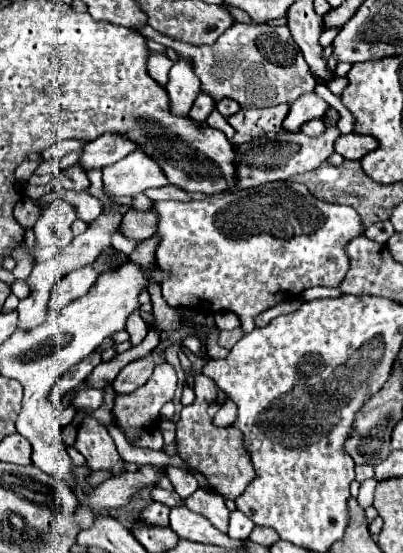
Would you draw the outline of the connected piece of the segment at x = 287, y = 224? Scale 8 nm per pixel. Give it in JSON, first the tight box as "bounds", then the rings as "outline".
{"bounds":[152,181,362,335],"outline":[[[276,181],[276,183],[266,183],[260,187],[252,187],[252,189],[242,189],[242,191],[234,191],[234,193],[220,193],[220,195],[210,195],[204,197],[200,201],[156,201],[154,203],[154,211],[156,211],[156,233],[152,237],[158,239],[158,247],[156,247],[156,263],[158,267],[168,275],[164,279],[164,301],[178,309],[178,307],[206,307],[212,313],[218,311],[232,311],[240,317],[242,323],[242,331],[244,335],[250,333],[254,329],[254,317],[282,301],[288,299],[296,299],[304,289],[314,287],[314,285],[324,285],[324,287],[338,287],[340,281],[344,279],[346,271],[348,271],[348,255],[344,253],[344,247],[350,239],[358,237],[362,233],[362,225],[358,219],[358,213],[348,207],[348,205],[332,205],[332,203],[324,203],[318,201],[314,195],[310,195],[310,191],[306,189],[306,185],[302,183],[292,183],[292,181]]]}

